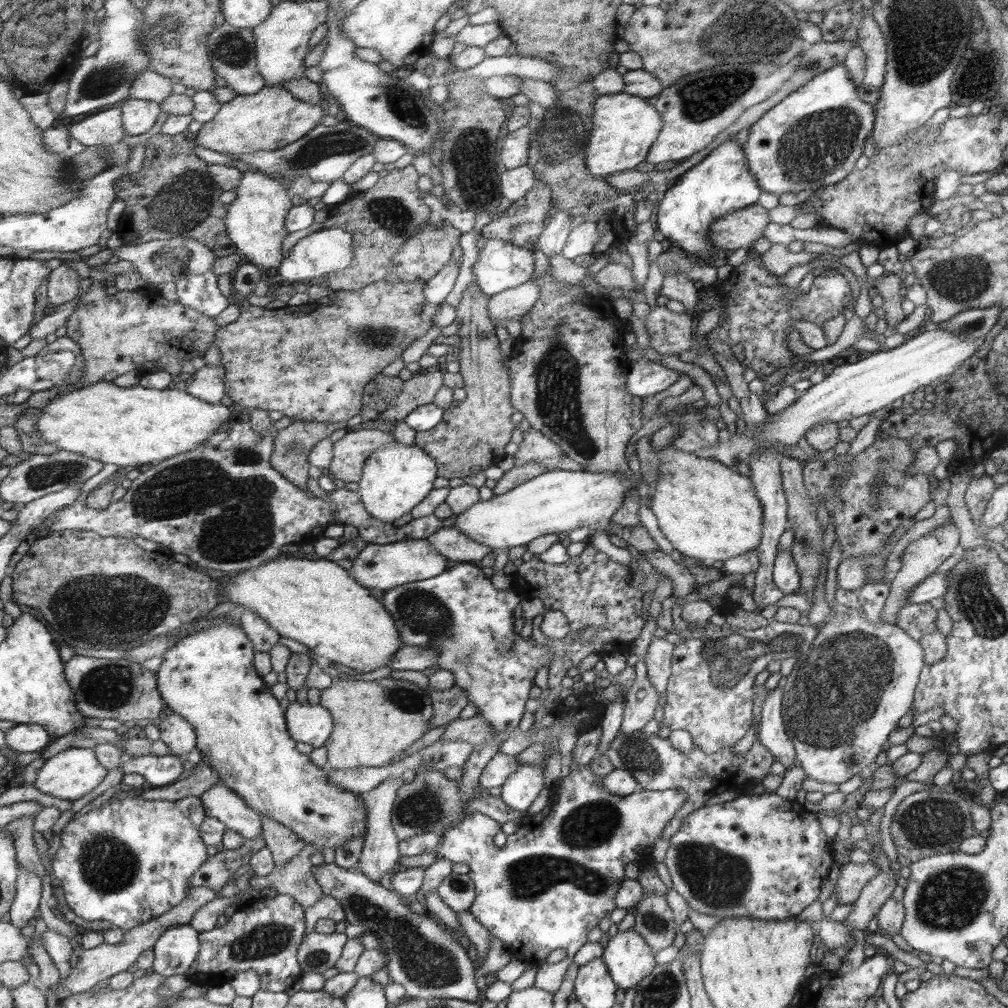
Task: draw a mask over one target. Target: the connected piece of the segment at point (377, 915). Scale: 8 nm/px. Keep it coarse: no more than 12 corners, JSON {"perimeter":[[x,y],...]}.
{"perimeter":[[312,866],[374,934],[407,998],[478,1003],[476,964],[434,914],[357,869]]}

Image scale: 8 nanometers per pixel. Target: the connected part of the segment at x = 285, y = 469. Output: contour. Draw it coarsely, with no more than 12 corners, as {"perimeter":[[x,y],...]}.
{"perimeter":[[296,420],[278,429],[270,464],[310,491],[306,454],[345,423]]}

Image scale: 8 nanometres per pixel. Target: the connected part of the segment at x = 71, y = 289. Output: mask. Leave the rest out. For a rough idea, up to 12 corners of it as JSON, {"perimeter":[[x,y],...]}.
{"perimeter":[[66,264],[52,270],[48,302],[62,306],[81,291],[82,276]]}

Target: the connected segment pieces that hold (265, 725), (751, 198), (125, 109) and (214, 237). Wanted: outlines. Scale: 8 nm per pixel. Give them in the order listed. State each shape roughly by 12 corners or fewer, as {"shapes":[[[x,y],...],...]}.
{"shapes":[[[239,624],[162,655],[157,690],[217,778],[322,852],[358,793],[296,750]],[[735,137],[666,191],[660,238],[703,260],[710,225],[762,190]],[[128,98],[119,107],[125,135],[148,134],[160,106]],[[159,133],[114,182],[124,244],[237,252],[195,134]]]}

